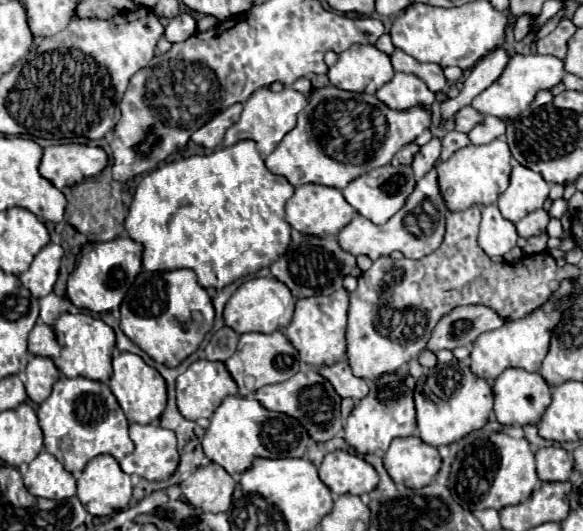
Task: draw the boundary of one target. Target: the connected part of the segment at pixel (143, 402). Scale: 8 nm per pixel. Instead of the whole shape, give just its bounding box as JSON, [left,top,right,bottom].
[108,353,166,423]

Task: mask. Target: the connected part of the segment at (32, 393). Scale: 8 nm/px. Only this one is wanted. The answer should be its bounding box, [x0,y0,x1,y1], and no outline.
[24,357,60,403]

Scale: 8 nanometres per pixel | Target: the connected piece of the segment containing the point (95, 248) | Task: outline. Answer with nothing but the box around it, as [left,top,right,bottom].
[66,237,142,313]

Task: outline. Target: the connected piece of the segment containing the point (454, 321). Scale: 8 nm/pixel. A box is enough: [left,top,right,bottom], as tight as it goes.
[430,305,504,351]

